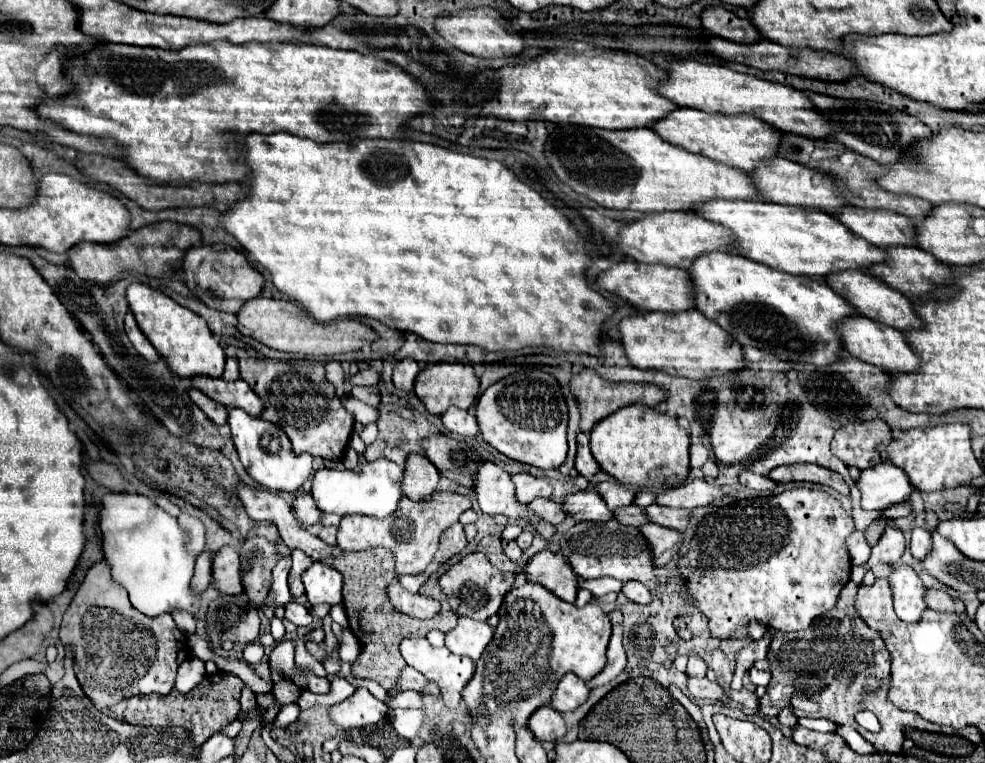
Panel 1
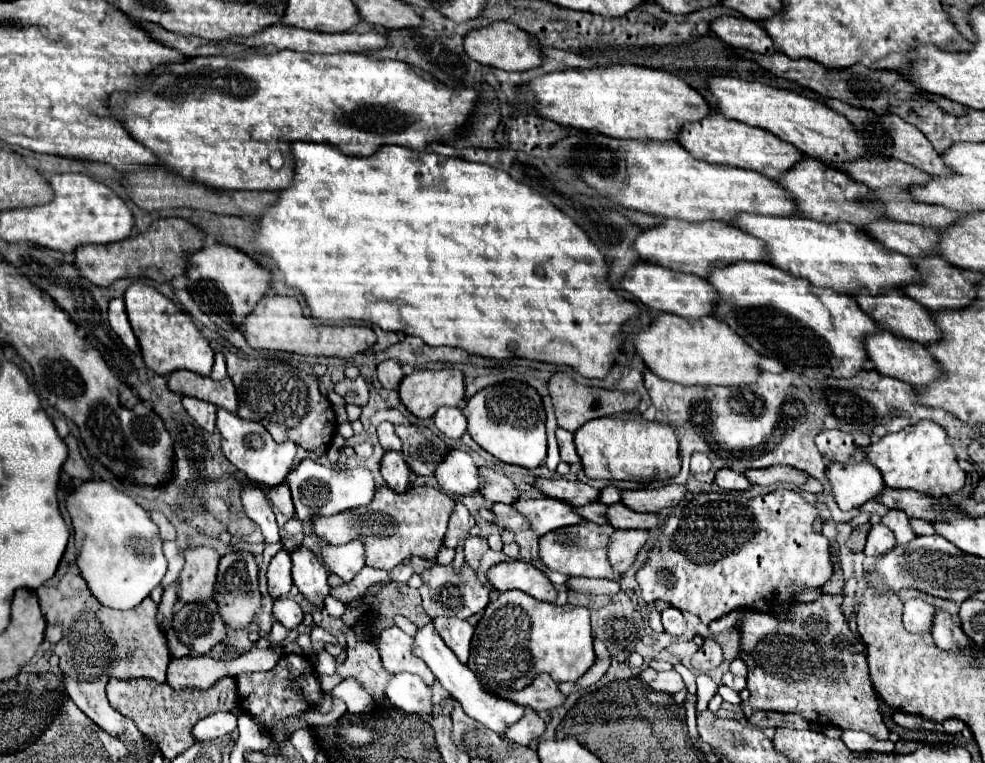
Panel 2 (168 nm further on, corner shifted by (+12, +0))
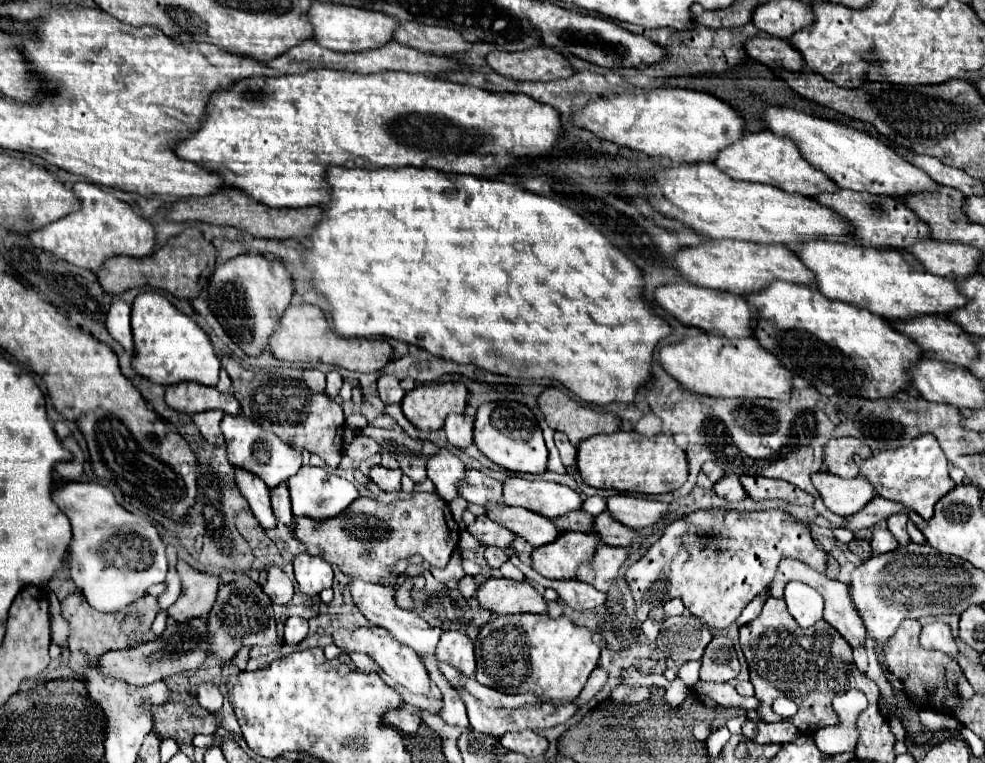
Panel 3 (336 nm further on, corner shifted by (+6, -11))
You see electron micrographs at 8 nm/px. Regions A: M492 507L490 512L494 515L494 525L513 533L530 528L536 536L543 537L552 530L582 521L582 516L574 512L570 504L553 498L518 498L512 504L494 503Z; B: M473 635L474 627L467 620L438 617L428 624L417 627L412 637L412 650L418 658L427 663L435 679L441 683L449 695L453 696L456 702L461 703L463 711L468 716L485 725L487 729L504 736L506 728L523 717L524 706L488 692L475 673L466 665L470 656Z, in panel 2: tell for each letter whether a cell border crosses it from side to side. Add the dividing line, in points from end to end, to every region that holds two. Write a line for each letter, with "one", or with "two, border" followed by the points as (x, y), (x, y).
A: two, border (511, 505), (525, 517), (530, 527)
B: two, border (432, 620), (444, 644), (465, 664)

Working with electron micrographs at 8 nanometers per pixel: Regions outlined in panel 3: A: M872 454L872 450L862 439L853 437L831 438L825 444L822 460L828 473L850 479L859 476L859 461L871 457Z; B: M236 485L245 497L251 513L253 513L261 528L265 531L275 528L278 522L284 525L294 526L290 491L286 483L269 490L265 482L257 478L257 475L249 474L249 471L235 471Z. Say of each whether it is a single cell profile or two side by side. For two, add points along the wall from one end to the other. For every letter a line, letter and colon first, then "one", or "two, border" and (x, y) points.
A: one
B: two, border (270, 490), (270, 506), (278, 521)

